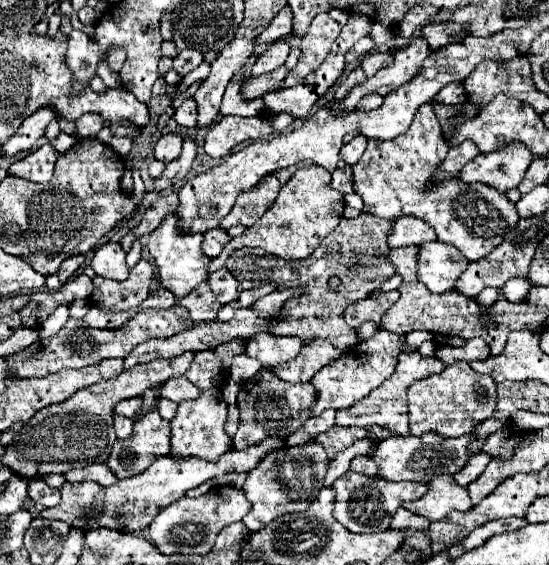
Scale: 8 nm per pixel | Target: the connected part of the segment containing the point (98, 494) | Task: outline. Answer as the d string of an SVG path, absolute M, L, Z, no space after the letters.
M267 438L245 450L229 450L217 462L199 460L195 456L175 458L169 454L169 456L161 456L159 460L155 460L145 472L125 478L125 480L117 480L111 486L99 486L95 482L81 482L81 484L65 482L61 486L61 504L53 506L53 508L45 508L39 516L63 520L73 528L101 528L101 526L115 528L115 524L119 524L127 532L137 532L137 530L147 528L151 524L151 520L163 508L167 508L169 504L183 498L187 490L191 490L211 478L217 478L221 474L251 472L265 458L265 454L271 448L279 448L279 446L283 446L283 440Z

